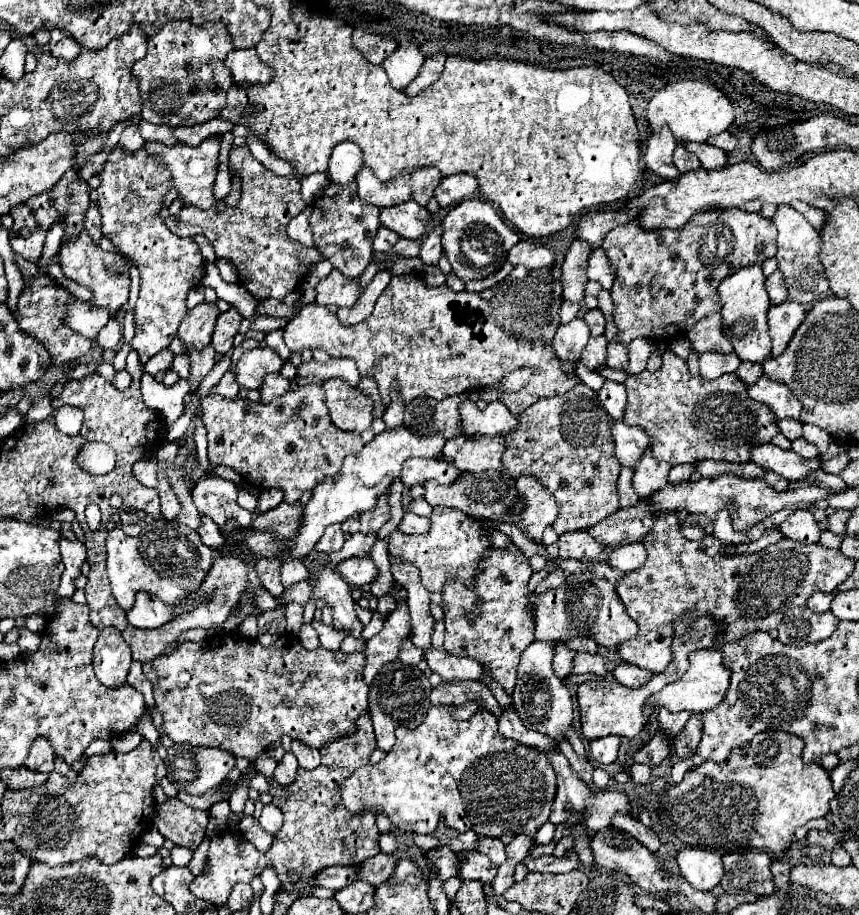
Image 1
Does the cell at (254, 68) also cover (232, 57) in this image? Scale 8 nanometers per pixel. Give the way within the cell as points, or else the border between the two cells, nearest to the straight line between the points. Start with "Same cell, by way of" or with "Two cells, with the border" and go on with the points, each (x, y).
Same cell, by way of (243, 58)

